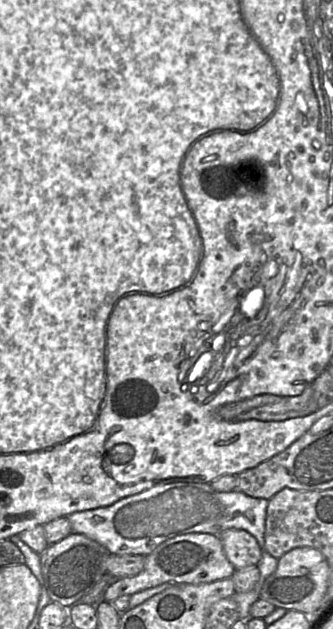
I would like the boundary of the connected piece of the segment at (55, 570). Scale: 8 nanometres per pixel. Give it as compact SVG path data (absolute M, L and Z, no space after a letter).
M72 532L40 554L44 584L50 600L70 608L84 596L106 572L109 551L97 541L79 533Z

